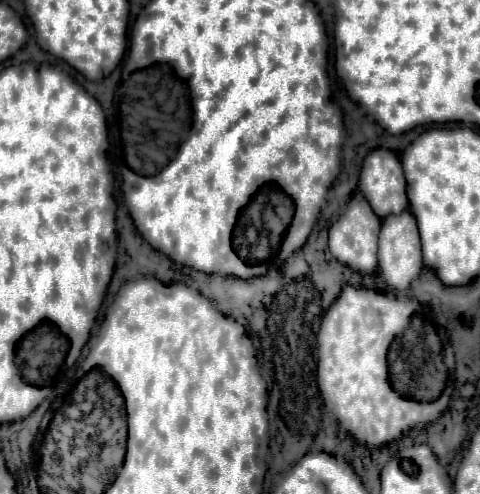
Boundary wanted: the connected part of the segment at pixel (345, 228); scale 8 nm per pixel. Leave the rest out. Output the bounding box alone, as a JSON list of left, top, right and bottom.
[328,197,380,273]

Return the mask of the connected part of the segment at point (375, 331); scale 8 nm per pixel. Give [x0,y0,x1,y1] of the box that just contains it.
[318,285,452,449]

